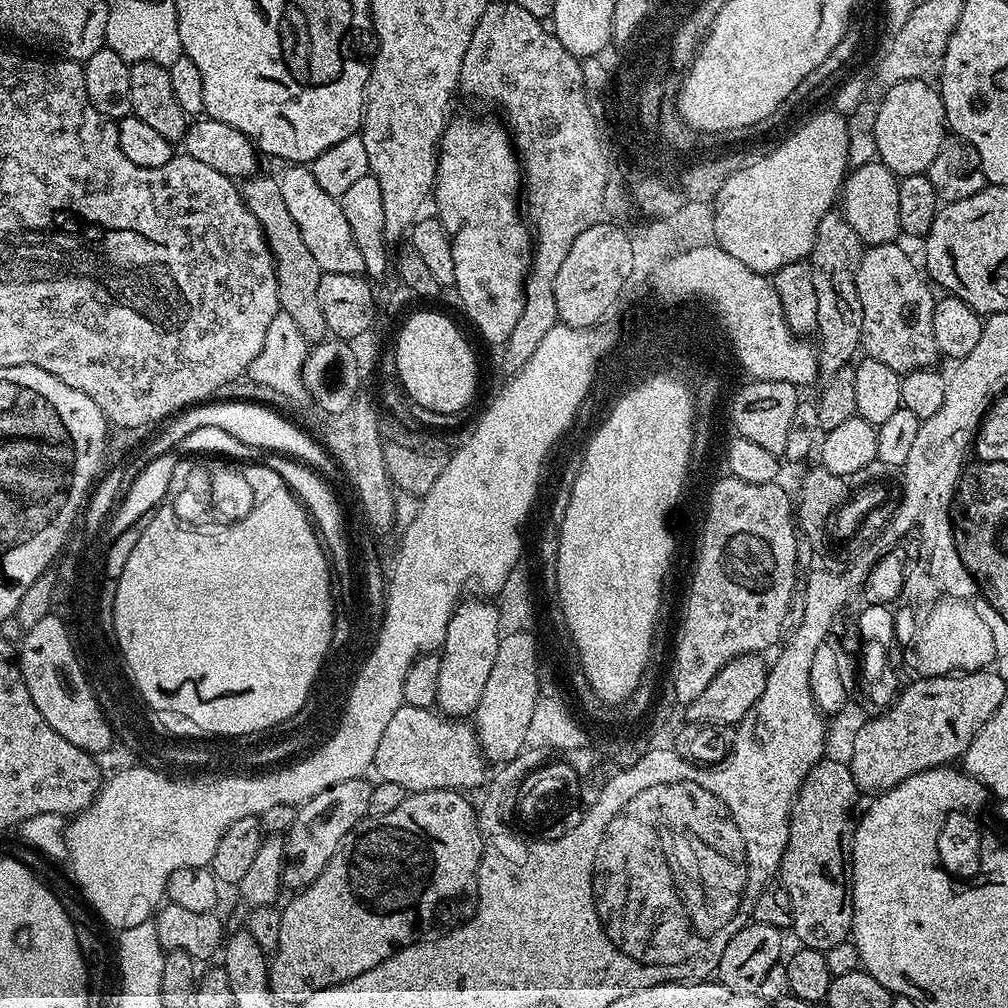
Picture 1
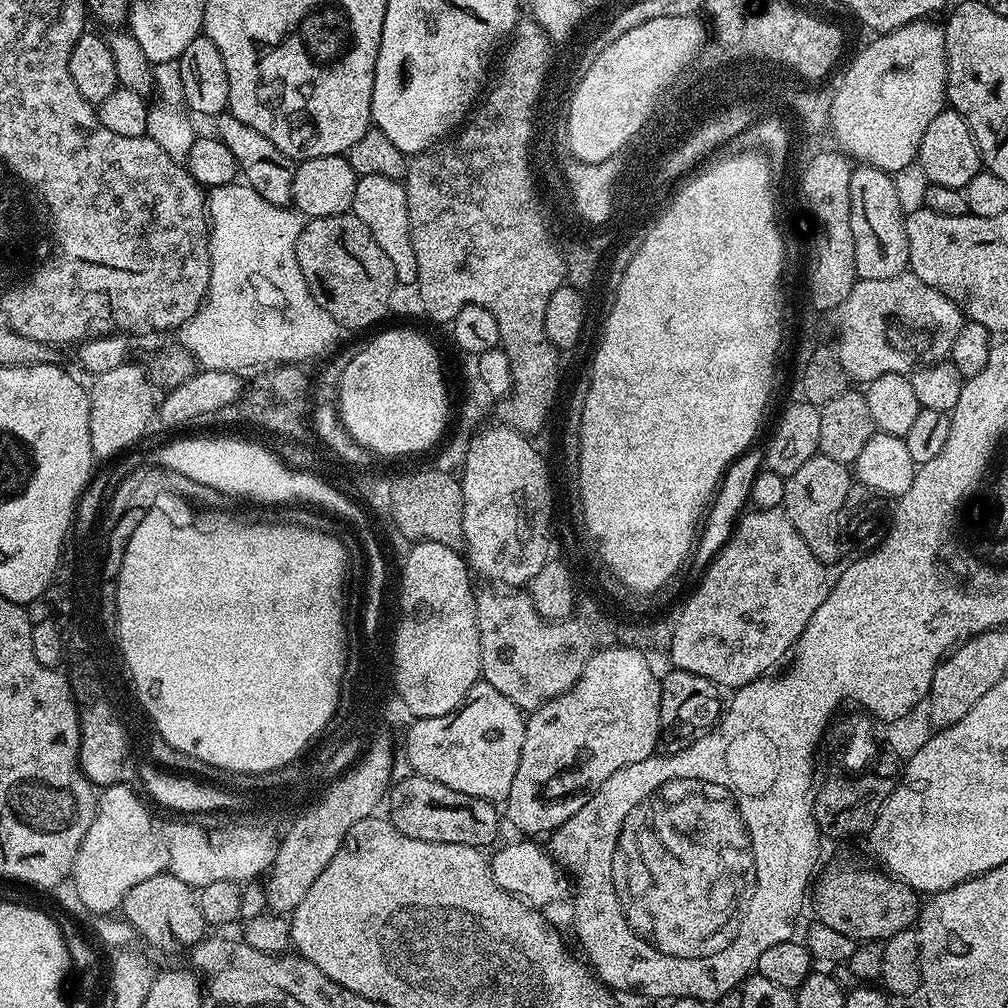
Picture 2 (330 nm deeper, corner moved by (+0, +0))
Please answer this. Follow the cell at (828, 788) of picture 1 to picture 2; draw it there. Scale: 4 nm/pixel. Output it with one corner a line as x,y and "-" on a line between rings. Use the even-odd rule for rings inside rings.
832,868
824,877
821,875
814,884
816,897
810,900
811,907
816,907
815,919
857,942
883,942
913,927
920,919
921,893
887,872
872,868
852,868
849,872

